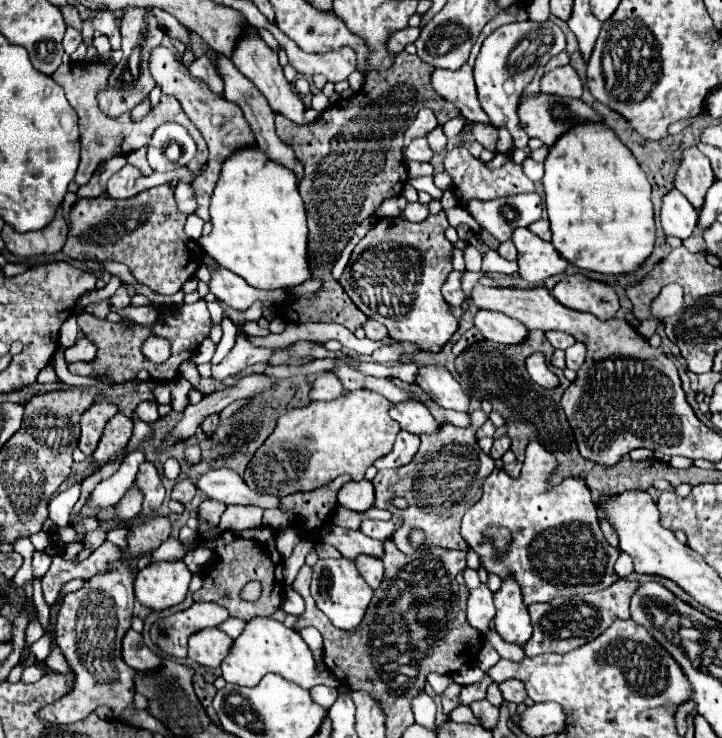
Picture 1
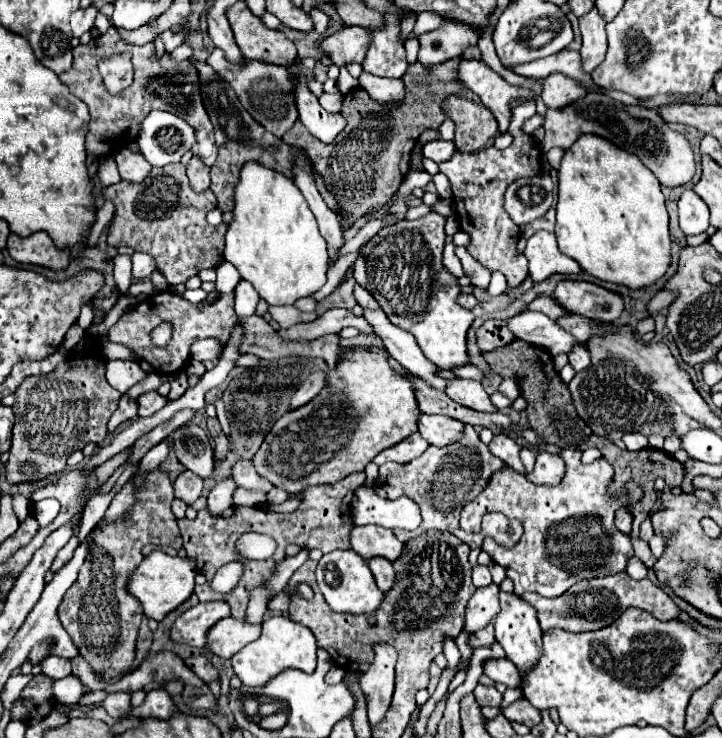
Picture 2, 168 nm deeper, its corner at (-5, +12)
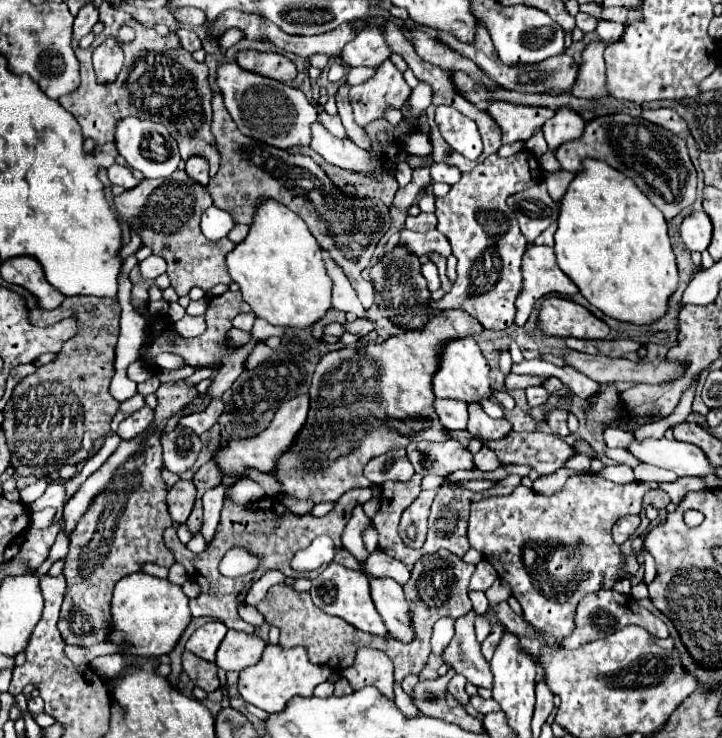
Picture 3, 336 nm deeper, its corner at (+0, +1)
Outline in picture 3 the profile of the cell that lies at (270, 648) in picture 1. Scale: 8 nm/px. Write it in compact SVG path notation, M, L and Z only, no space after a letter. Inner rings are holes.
M269 643L265 647L263 659L255 667L247 667L247 671L239 673L239 693L247 703L251 703L267 713L281 713L281 711L285 711L287 703L293 697L297 697L297 695L313 697L313 689L319 683L327 681L331 675L333 675L331 667L309 663L307 651L303 647L283 649L279 645Z

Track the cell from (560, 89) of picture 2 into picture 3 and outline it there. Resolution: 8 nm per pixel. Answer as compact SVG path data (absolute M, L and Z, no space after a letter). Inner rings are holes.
M561 107L557 109L555 117L543 125L543 135L549 145L549 151L559 149L563 143L579 139L583 135L585 121L571 109Z

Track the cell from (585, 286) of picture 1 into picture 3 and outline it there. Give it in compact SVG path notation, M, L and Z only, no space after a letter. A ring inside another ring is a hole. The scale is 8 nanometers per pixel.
M547 297L539 309L537 327L549 337L577 337L577 339L605 339L609 327L591 315L585 307L563 299Z

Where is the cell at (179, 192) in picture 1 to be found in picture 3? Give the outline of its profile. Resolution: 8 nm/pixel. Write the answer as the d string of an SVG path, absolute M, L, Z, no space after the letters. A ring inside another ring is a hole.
M191 157L185 161L185 171L195 181L207 185L209 183L209 163L205 157Z

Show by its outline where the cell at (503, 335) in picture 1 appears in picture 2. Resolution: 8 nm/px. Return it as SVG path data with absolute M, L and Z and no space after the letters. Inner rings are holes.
M524 310L520 314L514 314L514 316L506 318L504 322L506 322L506 328L516 338L520 338L528 344L536 344L538 348L548 350L552 356L556 356L560 352L568 354L570 348L574 344L578 344L554 320L550 320L548 316L544 316L540 312Z

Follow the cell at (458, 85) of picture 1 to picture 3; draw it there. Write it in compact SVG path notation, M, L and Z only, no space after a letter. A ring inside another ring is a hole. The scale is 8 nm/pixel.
M493 101L487 113L491 113L497 125L501 127L505 145L531 139L533 133L541 129L543 123L555 115L555 111L545 107L527 107L503 101Z

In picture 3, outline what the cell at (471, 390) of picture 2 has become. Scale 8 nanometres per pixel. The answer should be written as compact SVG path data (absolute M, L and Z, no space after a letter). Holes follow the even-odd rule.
M469 405L469 427L467 431L479 441L499 441L505 439L513 427L507 419L491 419L481 405Z

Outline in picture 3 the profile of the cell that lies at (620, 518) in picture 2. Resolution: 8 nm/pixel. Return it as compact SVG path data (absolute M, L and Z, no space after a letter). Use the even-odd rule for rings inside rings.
M623 517L623 519L619 519L619 523L615 523L615 527L613 527L613 539L615 539L615 543L617 545L625 543L635 533L635 529L639 527L639 523L641 523L639 517Z

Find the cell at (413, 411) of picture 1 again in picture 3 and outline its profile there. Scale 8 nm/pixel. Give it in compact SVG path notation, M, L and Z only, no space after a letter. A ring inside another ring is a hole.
M455 439L443 443L411 443L407 447L407 459L415 467L415 473L419 473L421 477L437 475L441 479L447 479L459 469L475 469L473 455Z

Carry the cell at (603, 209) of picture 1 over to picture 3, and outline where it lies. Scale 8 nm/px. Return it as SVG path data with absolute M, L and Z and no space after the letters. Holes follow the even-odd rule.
M595 159L583 163L583 171L561 199L555 255L579 293L607 317L623 323L651 325L661 319L679 283L663 213L631 179Z

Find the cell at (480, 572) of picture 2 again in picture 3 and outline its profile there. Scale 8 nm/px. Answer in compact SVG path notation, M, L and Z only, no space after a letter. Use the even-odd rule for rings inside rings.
M473 591L473 593L469 593L469 599L471 599L471 603L473 603L473 611L475 611L477 615L485 615L485 613L487 613L489 601L487 601L485 593L481 593L481 591Z

